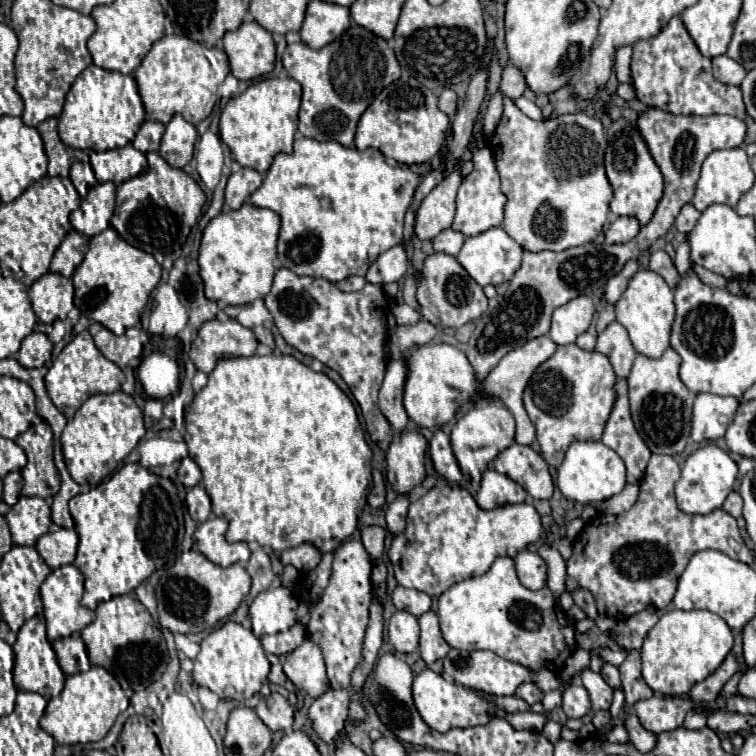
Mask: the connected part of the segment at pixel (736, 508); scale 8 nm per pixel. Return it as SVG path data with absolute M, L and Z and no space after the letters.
M732 491L732 493L726 497L722 509L724 509L728 515L732 515L732 517L738 519L738 517L742 515L742 499L740 499L740 495Z

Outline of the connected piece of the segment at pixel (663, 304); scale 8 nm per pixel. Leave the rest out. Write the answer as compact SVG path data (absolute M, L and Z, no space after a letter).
M640 269L628 283L628 289L616 303L616 321L626 327L634 349L650 359L658 359L670 347L670 329L674 321L674 295L666 281L650 271Z

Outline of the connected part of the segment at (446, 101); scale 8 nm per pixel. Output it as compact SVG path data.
M444 89L440 93L440 101L438 107L452 119L452 115L456 115L456 107L458 107L458 95L452 89Z

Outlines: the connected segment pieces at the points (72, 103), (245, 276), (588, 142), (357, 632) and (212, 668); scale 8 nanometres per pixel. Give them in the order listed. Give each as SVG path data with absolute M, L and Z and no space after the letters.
M88 65L72 83L62 115L58 119L58 135L64 145L74 149L108 151L132 143L136 131L144 123L146 113L132 75Z
M248 203L212 219L202 233L198 255L206 297L226 305L246 305L254 299L262 299L270 291L276 273L278 231L280 217L274 211Z
M504 97L504 113L488 147L496 161L502 193L508 197L502 229L526 251L564 251L592 241L604 227L614 197L604 171L604 125L586 113L532 121L512 99Z
M346 541L334 551L334 567L330 583L324 589L322 599L310 609L310 621L306 627L308 639L316 643L326 661L326 673L330 687L348 687L350 675L362 657L362 641L368 625L368 607L372 601L372 561L360 541Z
M226 621L200 643L200 653L194 659L192 677L198 685L212 689L220 699L244 701L260 691L262 683L268 677L268 671L270 663L264 655L260 639L240 623Z

